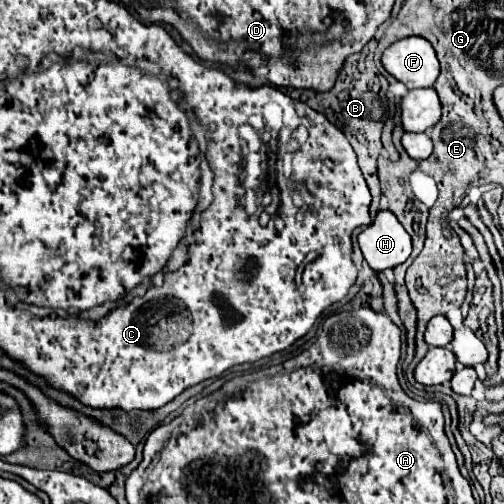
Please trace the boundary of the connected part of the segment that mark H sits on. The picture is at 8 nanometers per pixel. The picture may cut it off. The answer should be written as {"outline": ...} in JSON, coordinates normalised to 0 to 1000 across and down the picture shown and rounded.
{"outline":[[[752,419],[744,438],[708,466],[712,494],[740,538],[780,534],[815,506],[815,470],[776,419]]]}

